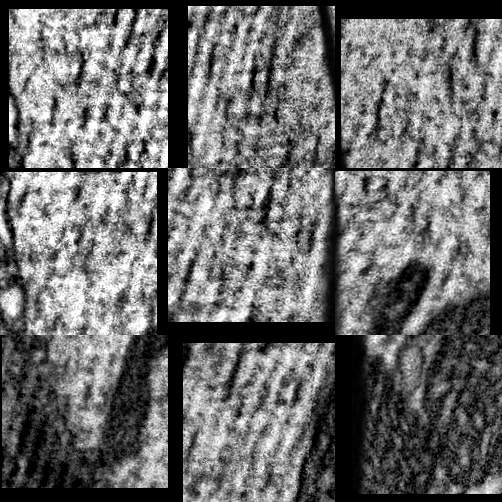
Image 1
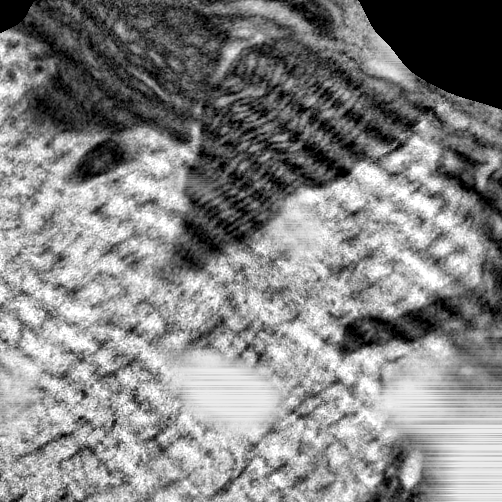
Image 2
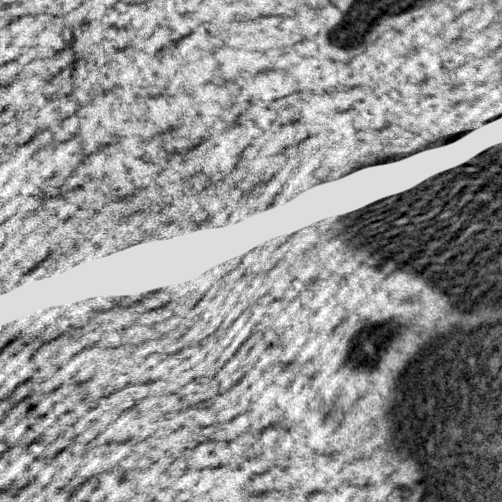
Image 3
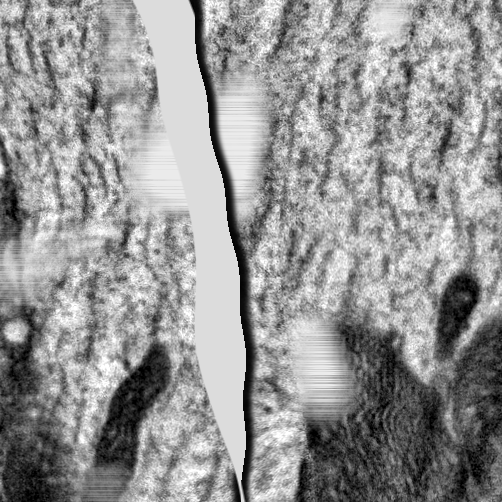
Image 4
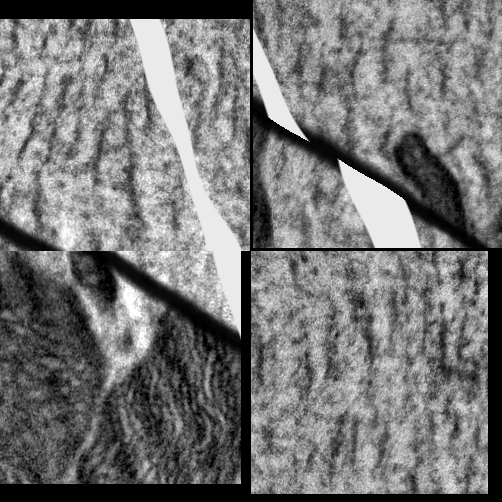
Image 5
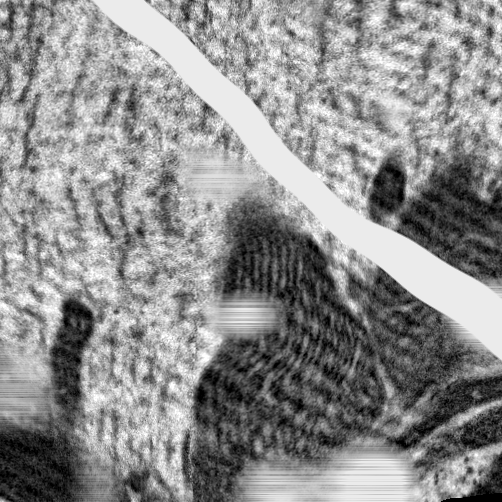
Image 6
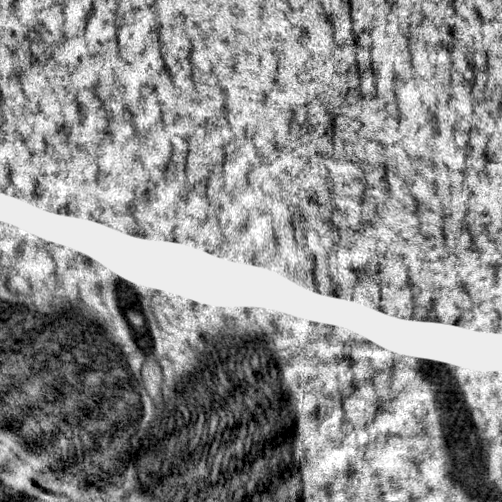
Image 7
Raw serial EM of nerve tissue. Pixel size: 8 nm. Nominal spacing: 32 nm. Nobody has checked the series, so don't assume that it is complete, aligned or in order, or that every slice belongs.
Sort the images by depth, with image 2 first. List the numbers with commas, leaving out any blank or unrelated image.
2, 6, 5, 3, 4, 1, 7

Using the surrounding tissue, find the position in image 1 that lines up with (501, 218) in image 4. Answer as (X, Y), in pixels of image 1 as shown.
(459, 207)

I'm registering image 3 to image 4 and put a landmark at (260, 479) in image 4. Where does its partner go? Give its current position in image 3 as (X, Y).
(478, 96)

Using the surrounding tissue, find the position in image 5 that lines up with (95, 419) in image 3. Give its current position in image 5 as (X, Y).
(127, 76)

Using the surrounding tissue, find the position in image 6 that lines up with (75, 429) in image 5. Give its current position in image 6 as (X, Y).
(390, 361)

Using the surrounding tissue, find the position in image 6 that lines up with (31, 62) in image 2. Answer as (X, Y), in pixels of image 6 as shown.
(501, 180)

